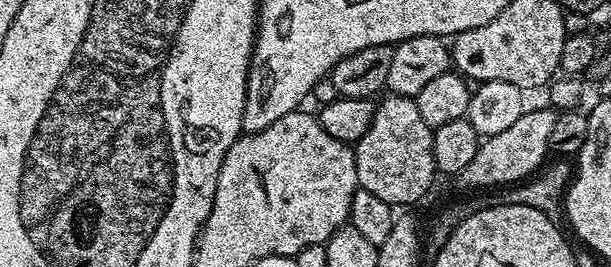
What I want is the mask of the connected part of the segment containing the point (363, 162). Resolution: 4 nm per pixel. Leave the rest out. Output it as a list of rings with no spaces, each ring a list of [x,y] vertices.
[[[393,94],[386,98],[378,100],[369,129],[365,129],[353,147],[359,185],[362,190],[392,205],[415,203],[426,197],[431,182],[437,178],[433,157],[435,132],[425,125],[414,98]]]

